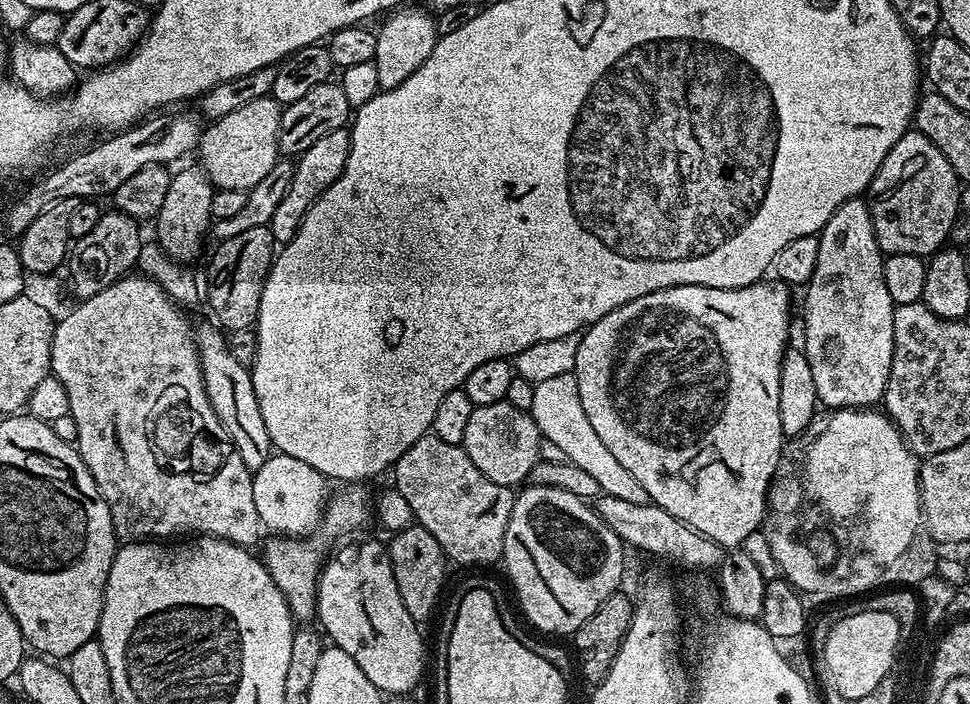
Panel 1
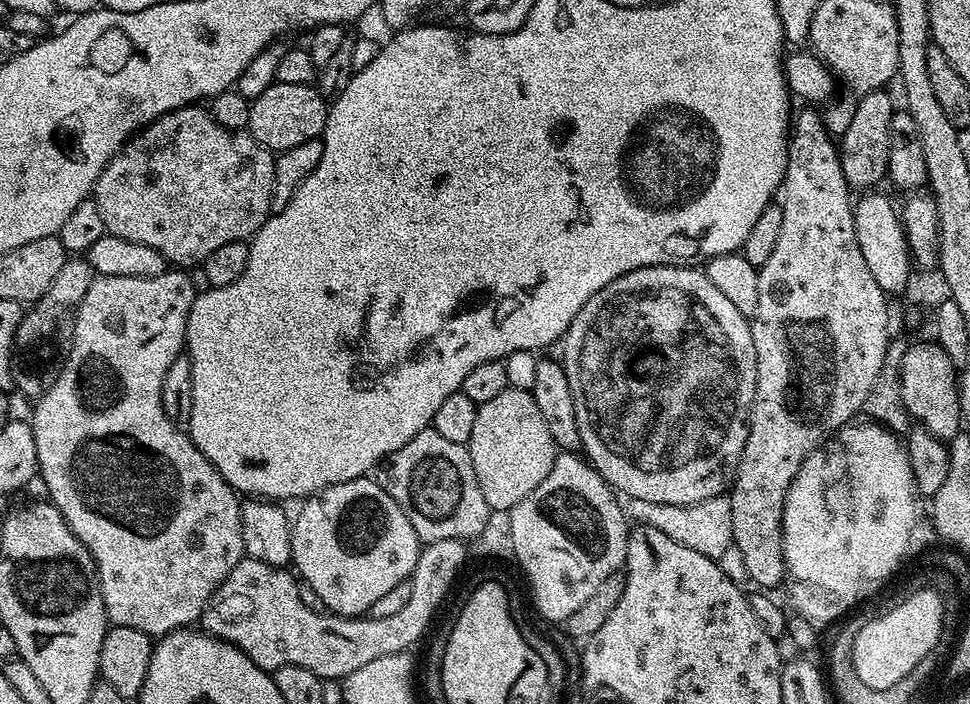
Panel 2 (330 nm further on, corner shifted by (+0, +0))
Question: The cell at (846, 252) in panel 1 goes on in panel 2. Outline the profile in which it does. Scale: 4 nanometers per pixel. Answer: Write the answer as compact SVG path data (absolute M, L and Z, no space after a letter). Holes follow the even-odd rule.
M877 90L868 92L864 96L859 97L855 101L852 117L850 118L850 126L846 126L843 136L839 137L838 147L840 149L840 165L842 166L842 174L846 174L846 182L849 189L864 188L860 190L872 190L876 183L882 181L888 175L888 155L890 154L890 122L892 121L892 113L894 105L892 100L887 96L887 91Z

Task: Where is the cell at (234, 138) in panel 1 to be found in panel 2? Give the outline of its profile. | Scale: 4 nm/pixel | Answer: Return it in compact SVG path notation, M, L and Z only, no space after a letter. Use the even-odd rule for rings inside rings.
M274 83L262 90L262 94L258 94L258 98L251 101L251 106L247 131L251 132L252 137L262 146L266 146L274 154L279 154L290 150L290 146L323 137L330 104L311 84L290 86Z

